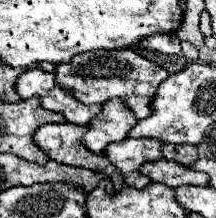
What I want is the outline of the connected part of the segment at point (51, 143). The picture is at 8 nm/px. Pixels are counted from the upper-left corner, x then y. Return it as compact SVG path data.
M68 122L44 124L34 132L34 142L46 150L52 160L68 166L104 172L108 178L112 178L114 188L122 190L124 176L120 176L120 170L112 166L102 154L94 154L82 144L84 132L88 132L88 126L72 126Z

